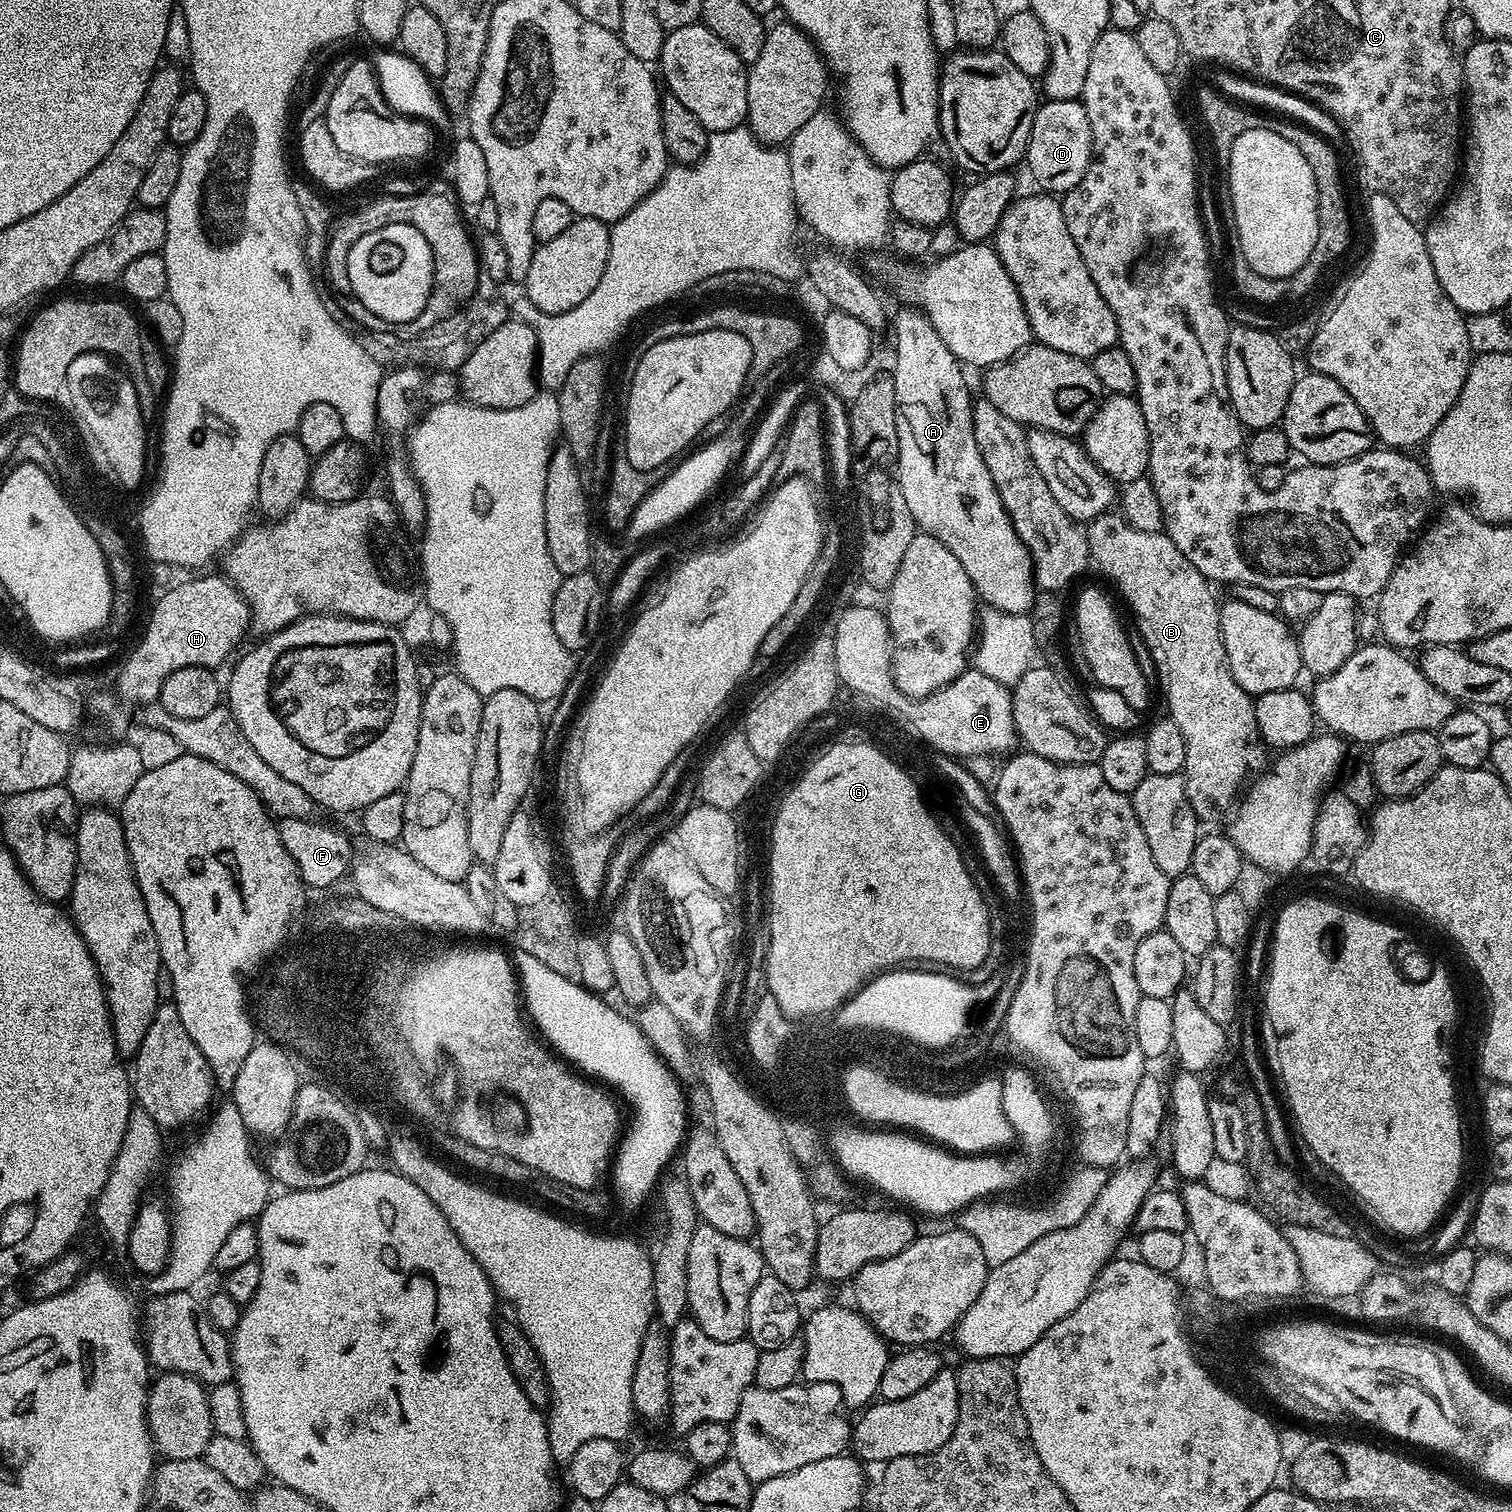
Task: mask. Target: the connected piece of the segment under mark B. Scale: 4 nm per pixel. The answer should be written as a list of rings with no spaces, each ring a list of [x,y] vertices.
[[[1105,514],[1087,525],[1091,563],[1095,567],[1097,564],[1116,583],[1117,590],[1124,595],[1125,602],[1137,616],[1140,636],[1148,647],[1148,656],[1156,667],[1156,676],[1160,679],[1160,688],[1168,703],[1167,715],[1178,722],[1178,730],[1182,730],[1182,739],[1186,741],[1186,762],[1182,775],[1186,798],[1190,798],[1194,814],[1201,822],[1220,820],[1233,811],[1249,777],[1259,773],[1266,764],[1266,745],[1254,718],[1253,697],[1242,690],[1242,686],[1234,682],[1234,674],[1230,674],[1226,646],[1220,633],[1221,605],[1218,600],[1216,604],[1210,581],[1193,566],[1186,554],[1182,554],[1182,550],[1178,550],[1178,546],[1174,546],[1174,542],[1170,542],[1163,531],[1138,530],[1125,522],[1123,515],[1112,515]]]

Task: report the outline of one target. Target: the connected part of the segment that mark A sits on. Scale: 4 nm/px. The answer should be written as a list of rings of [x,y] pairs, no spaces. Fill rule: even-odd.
[[[915,306],[901,309],[894,316],[896,369],[890,372],[894,382],[898,422],[898,458],[894,465],[894,471],[900,475],[898,491],[902,498],[906,498],[906,506],[917,529],[938,538],[938,542],[942,542],[942,546],[946,546],[946,550],[950,550],[958,562],[962,562],[962,570],[970,574],[970,582],[976,587],[977,597],[987,607],[1019,616],[1031,613],[1032,604],[1038,595],[1032,571],[1032,555],[1018,538],[1002,506],[1002,498],[998,498],[990,470],[986,470],[986,462],[978,450],[972,425],[974,396],[968,393],[968,384],[964,381],[965,369],[946,342],[942,342],[928,316]]]

